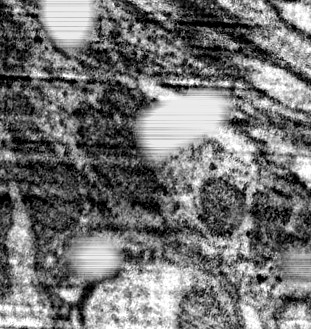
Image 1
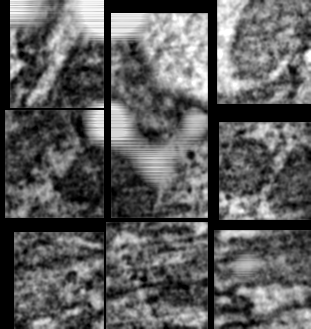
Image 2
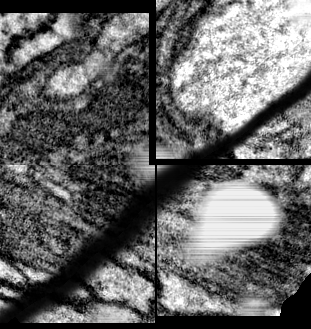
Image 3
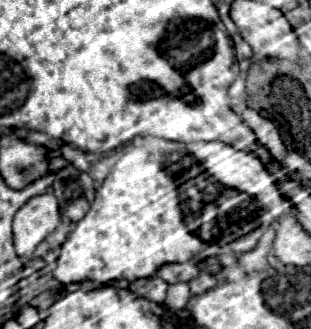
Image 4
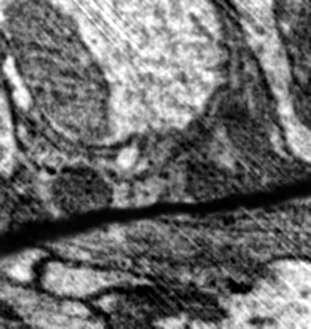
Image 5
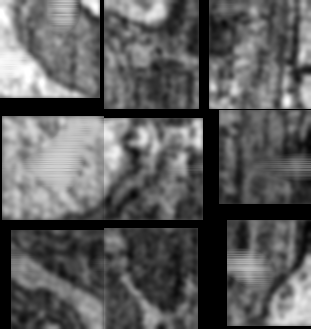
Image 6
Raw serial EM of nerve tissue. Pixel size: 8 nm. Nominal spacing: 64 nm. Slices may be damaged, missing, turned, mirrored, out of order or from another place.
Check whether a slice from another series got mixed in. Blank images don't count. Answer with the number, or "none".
4

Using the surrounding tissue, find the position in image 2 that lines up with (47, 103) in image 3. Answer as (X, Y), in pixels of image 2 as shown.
(12, 135)

